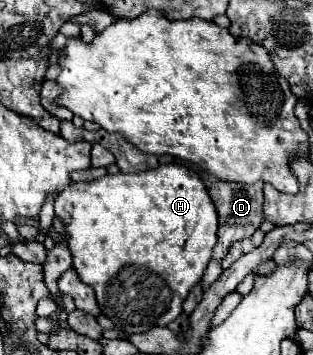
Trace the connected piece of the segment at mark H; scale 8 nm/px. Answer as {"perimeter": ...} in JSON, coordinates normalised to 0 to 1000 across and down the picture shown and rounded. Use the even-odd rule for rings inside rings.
{"perimeter":[[[508,465],[502,476],[476,476],[476,482],[457,482],[457,487],[374,487],[374,493],[335,493],[310,510],[291,510],[291,515],[233,515],[227,527],[201,532],[182,555],[176,555],[176,606],[208,628],[208,651],[214,651],[214,679],[220,679],[220,707],[233,718],[233,752],[252,775],[252,786],[278,803],[291,803],[304,814],[304,831],[310,831],[310,854],[316,854],[316,870],[329,887],[342,887],[374,927],[387,932],[406,932],[406,938],[463,938],[476,932],[482,921],[502,921],[502,915],[540,915],[546,904],[559,904],[585,870],[585,848],[591,837],[604,831],[604,820],[642,792],[668,735],[674,735],[674,713],[681,713],[681,696],[687,696],[687,662],[693,662],[693,600],[687,600],[687,583],[661,549],[661,532],[649,521],[649,510],[636,504],[636,493],[585,465]]]}

